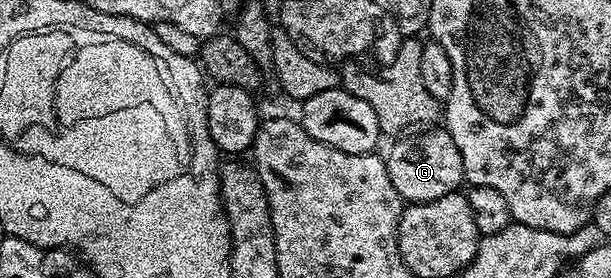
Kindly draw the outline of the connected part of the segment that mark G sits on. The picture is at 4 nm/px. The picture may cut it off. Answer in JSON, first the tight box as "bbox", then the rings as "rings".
{"bbox":[386,128,465,203],"rings":[[[428,128],[423,132],[416,132],[424,134],[413,133],[413,138],[402,143],[400,150],[392,150],[386,154],[390,184],[398,188],[398,196],[405,203],[438,200],[447,194],[457,193],[465,185],[462,152],[458,152],[458,144],[454,144],[447,129],[436,129]]]}

